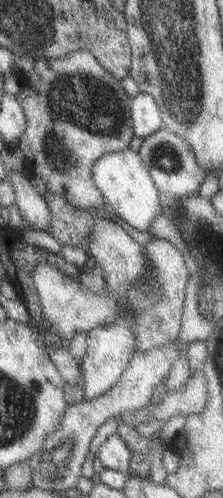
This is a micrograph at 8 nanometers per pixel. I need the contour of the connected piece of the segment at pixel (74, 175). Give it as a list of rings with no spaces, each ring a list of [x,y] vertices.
[[[85,50],[70,52],[63,58],[35,60],[25,82],[27,84],[23,84],[21,92],[16,94],[26,120],[16,148],[33,162],[33,172],[44,182],[47,191],[63,197],[74,208],[98,210],[103,206],[104,198],[94,185],[89,168],[104,154],[129,148],[133,138],[129,120],[130,97],[123,92],[120,81],[105,72],[96,58]]]

